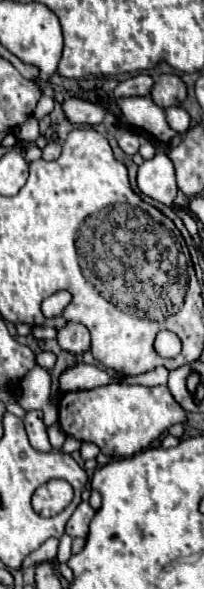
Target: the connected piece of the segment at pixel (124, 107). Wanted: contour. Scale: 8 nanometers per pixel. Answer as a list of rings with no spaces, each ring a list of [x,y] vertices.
[[[138,96],[120,98],[118,106],[120,106],[124,118],[132,126],[146,130],[148,134],[152,134],[154,138],[158,138],[164,144],[172,142],[172,138],[178,134],[176,130],[170,128],[164,110],[158,104],[154,104],[152,98],[138,98]]]

